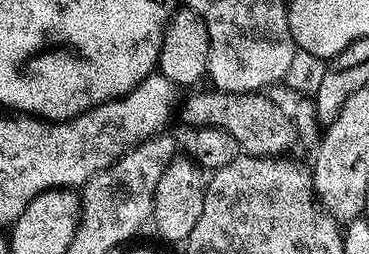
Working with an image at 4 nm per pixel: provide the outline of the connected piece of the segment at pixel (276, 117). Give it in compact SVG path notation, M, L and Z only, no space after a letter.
M208 88L205 94L194 99L184 112L185 127L213 126L228 130L238 140L241 151L254 158L284 156L292 145L296 146L297 132L291 113L268 99L264 92L251 94L226 94L223 90Z

